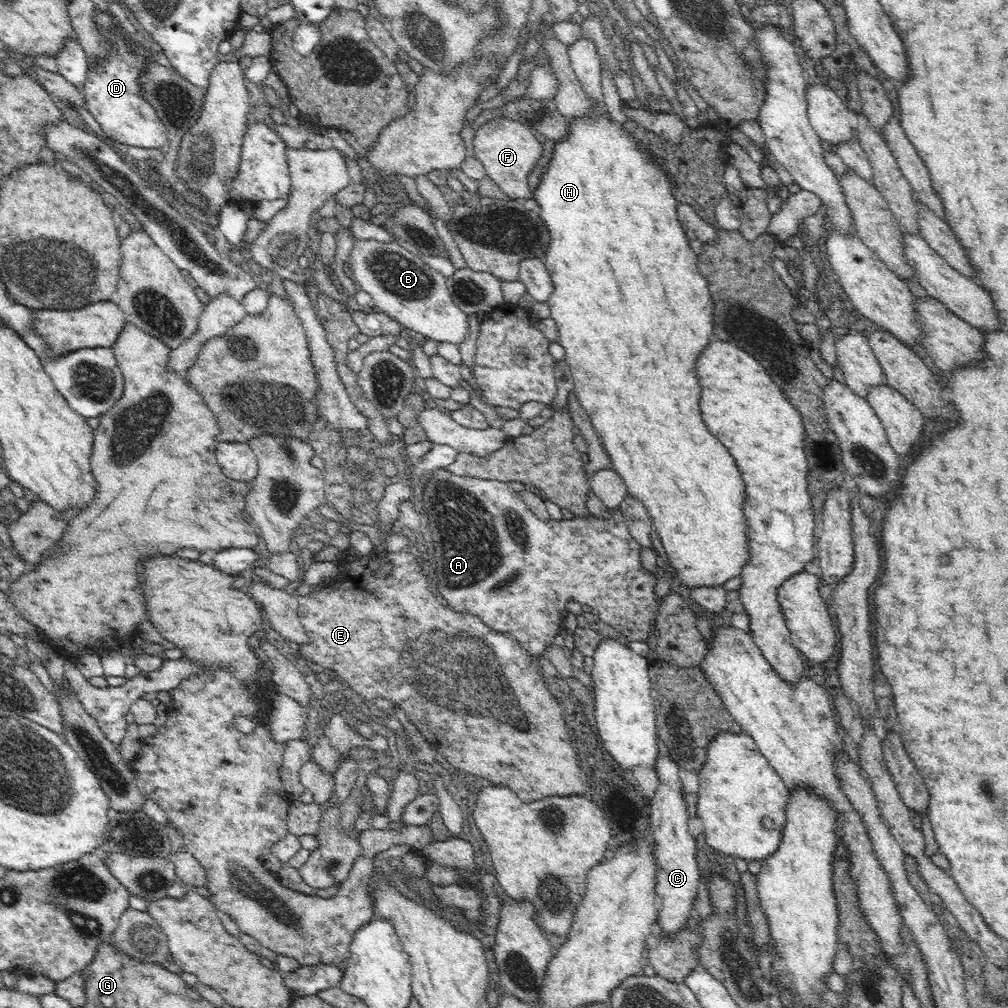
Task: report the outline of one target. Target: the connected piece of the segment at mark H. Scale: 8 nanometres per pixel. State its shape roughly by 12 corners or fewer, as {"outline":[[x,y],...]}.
{"outline":[[607,110],[533,196],[611,468],[684,586],[748,563],[669,172]]}

